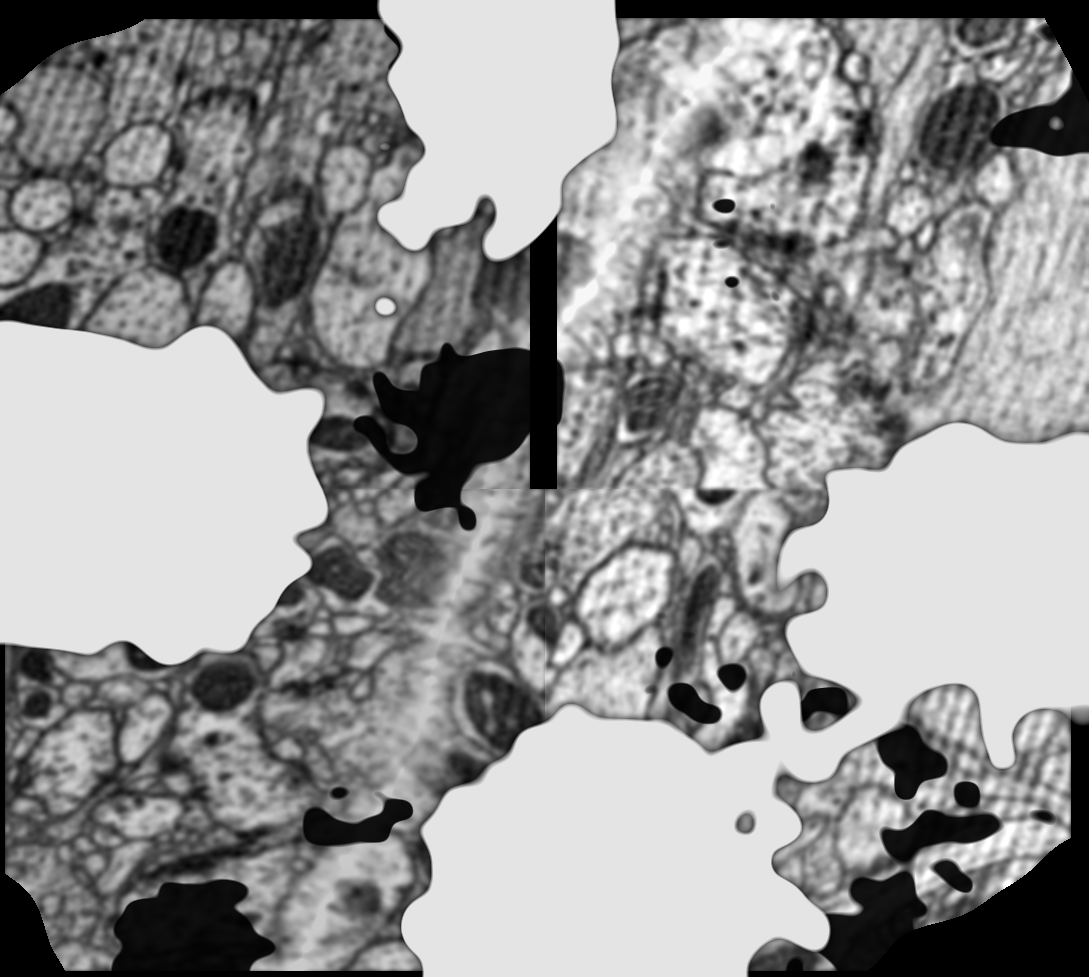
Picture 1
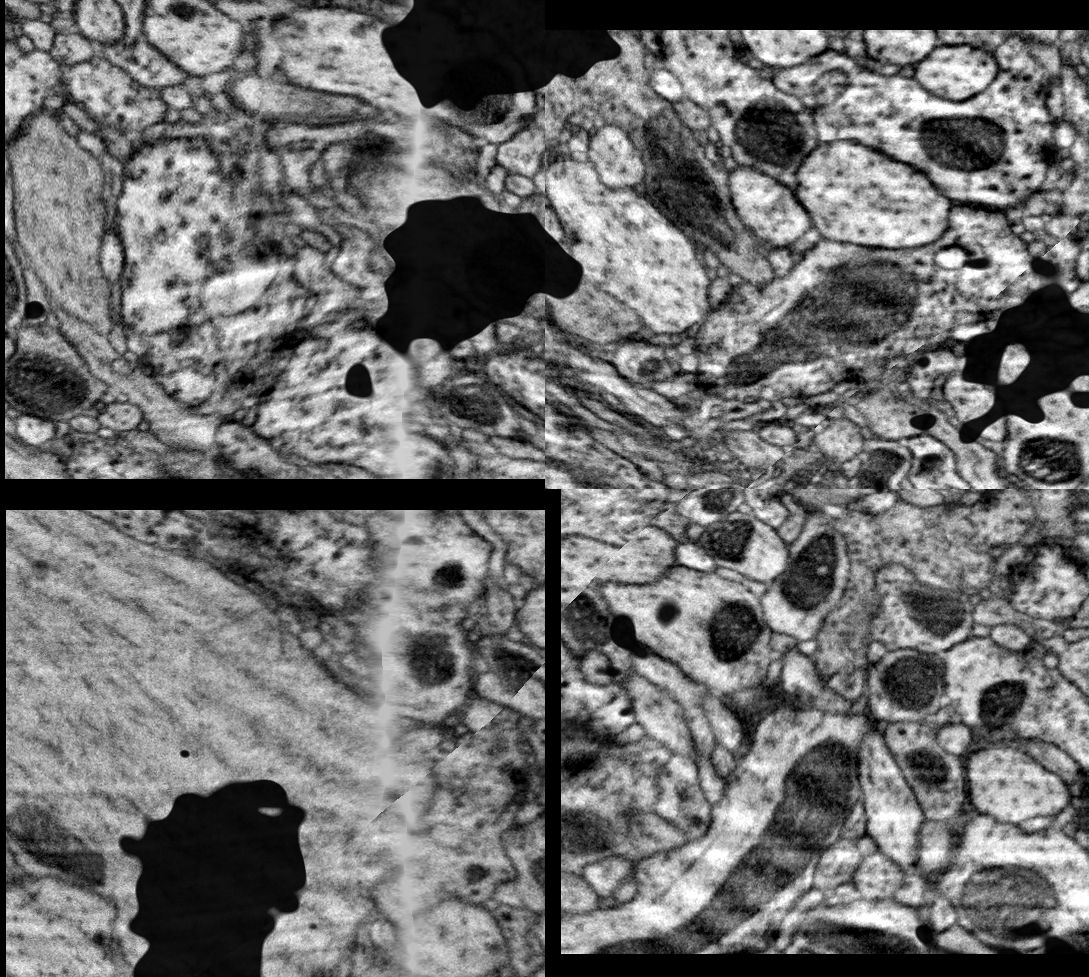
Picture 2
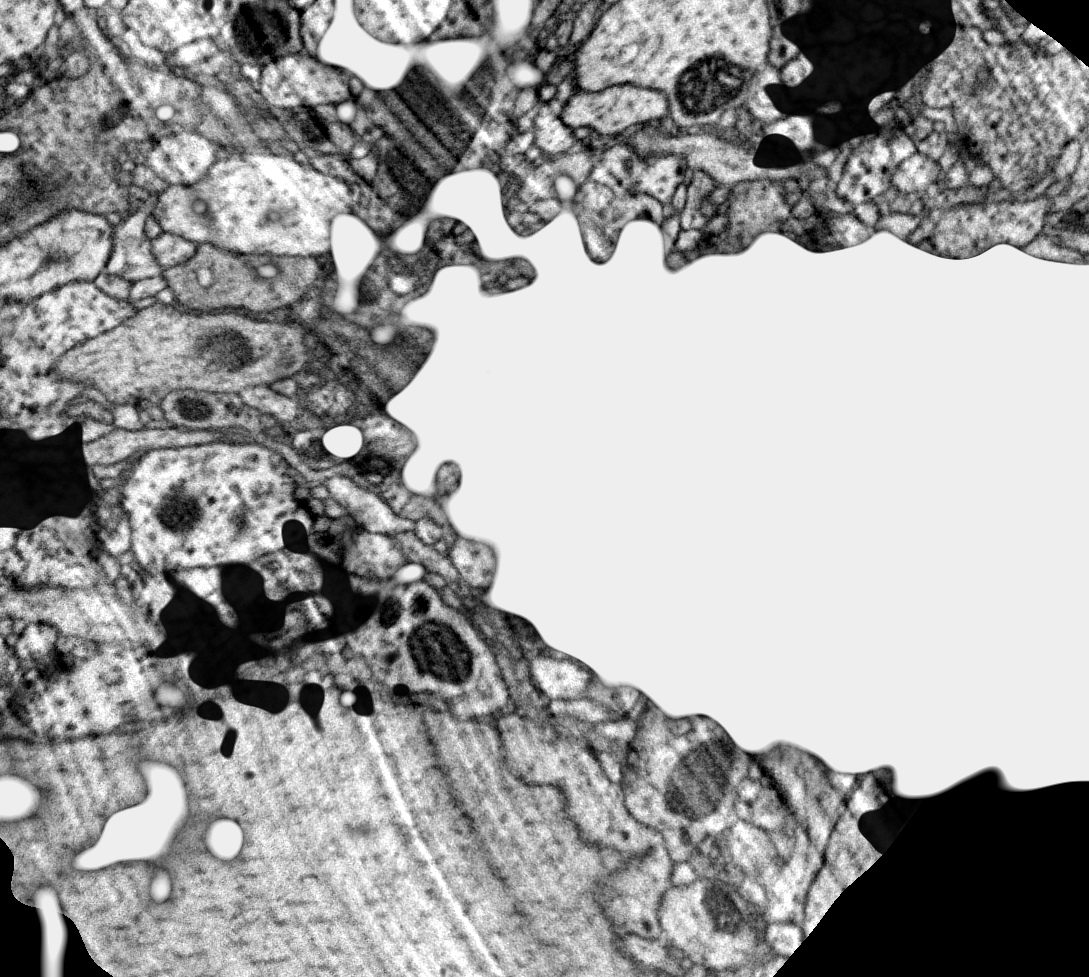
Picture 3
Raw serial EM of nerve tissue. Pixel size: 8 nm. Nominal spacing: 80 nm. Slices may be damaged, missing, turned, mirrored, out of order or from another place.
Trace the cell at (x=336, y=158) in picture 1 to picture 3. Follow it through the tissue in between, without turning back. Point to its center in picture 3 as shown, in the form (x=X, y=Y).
(x=180, y=158)

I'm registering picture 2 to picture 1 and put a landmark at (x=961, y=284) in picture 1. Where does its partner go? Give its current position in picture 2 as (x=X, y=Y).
(x=97, y=469)

